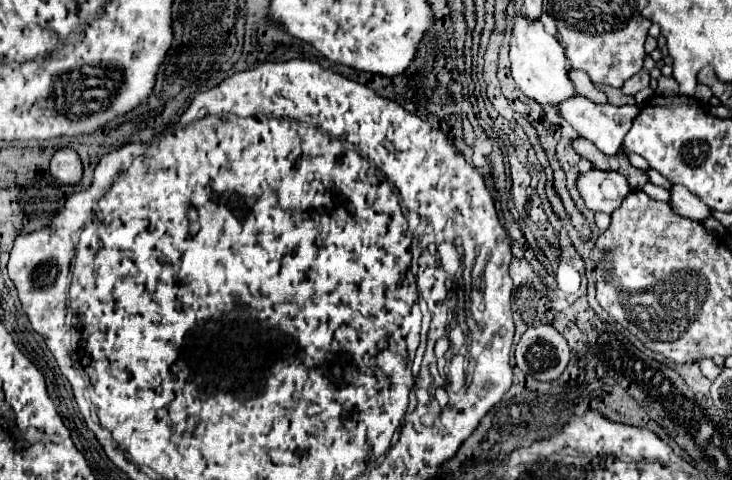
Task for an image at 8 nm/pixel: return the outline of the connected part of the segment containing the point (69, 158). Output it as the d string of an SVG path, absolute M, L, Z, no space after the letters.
M65 148L51 158L51 176L63 184L77 184L83 176L83 166L75 150Z

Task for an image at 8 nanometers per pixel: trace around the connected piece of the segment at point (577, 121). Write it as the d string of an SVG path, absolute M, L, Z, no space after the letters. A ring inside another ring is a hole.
M575 94L573 98L567 98L565 102L561 102L561 106L557 106L557 112L563 120L567 120L581 138L591 140L601 152L613 156L623 148L623 138L629 132L633 118L639 114L637 106L613 106L613 104L595 104L589 98Z

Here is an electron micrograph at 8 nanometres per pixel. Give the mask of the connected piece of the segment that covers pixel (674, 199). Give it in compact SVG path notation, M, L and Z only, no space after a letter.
M671 186L669 190L669 206L673 206L673 210L677 210L677 214L693 218L697 222L705 220L709 216L709 208L697 198L693 196L685 186Z

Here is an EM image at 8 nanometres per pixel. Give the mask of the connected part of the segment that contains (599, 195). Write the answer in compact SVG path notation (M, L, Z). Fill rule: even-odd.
M589 170L577 178L577 190L585 206L593 212L611 214L631 192L625 178L615 170Z

